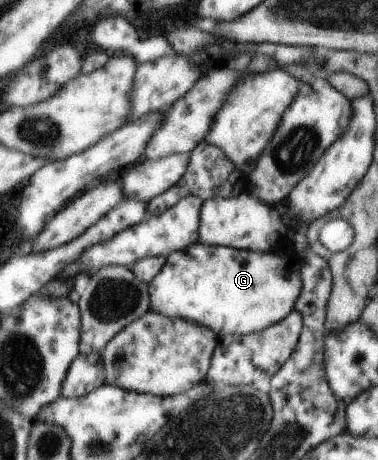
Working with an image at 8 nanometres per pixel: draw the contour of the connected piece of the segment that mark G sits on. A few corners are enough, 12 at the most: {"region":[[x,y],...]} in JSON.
{"region":[[208,245],[169,255],[151,310],[251,334],[294,311],[302,267]]}

